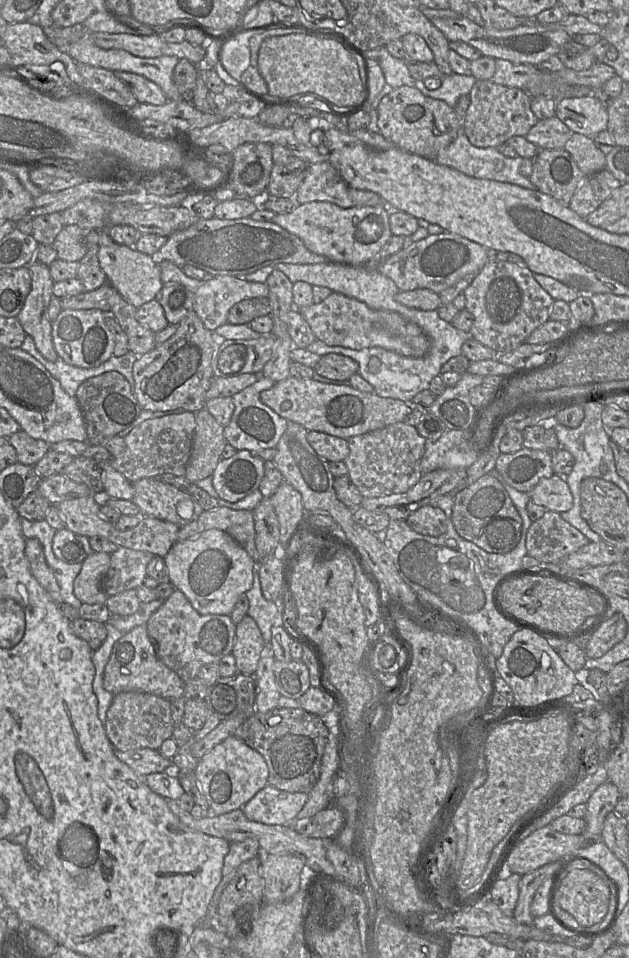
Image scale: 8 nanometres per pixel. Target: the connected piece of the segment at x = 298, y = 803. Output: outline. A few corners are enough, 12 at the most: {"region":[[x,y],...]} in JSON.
{"region":[[267,784],[240,809],[251,821],[286,825],[306,793]]}

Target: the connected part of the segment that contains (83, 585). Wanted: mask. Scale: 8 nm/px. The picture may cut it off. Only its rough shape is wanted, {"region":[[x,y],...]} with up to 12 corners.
{"region":[[110,554],[87,555],[74,581],[82,603],[106,603]]}

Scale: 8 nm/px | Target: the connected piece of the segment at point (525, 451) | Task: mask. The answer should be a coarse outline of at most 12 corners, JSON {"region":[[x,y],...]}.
{"region":[[552,452],[501,453],[495,469],[529,493],[554,475]]}

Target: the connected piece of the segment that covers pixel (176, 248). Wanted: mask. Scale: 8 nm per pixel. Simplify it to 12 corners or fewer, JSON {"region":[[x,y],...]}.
{"region":[[199,219],[156,258],[241,279],[331,262],[271,221]]}

